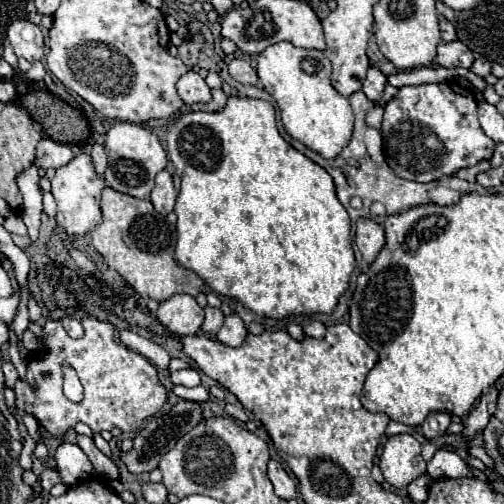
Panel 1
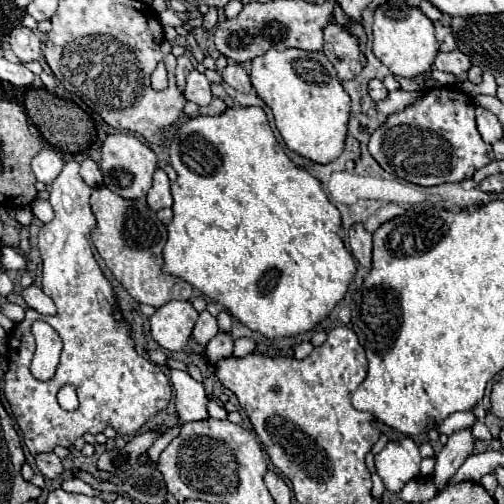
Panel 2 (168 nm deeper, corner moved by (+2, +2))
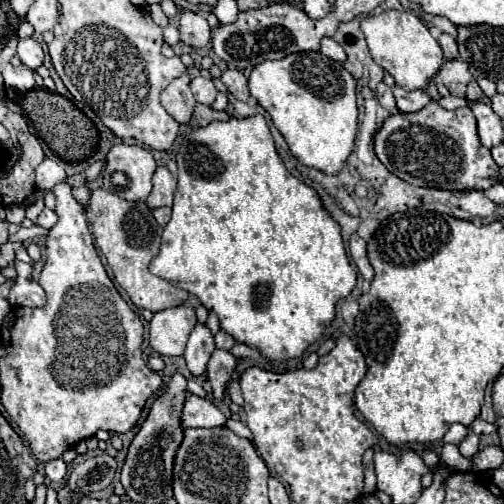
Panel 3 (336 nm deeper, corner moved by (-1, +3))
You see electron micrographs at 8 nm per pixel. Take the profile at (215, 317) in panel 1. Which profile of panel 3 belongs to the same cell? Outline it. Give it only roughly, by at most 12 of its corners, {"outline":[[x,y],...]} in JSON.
{"outline":[[196,324],[184,352],[194,376],[206,372],[214,352],[214,334]]}

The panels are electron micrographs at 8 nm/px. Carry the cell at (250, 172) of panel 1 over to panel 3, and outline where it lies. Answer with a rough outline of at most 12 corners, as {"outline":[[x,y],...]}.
{"outline":[[262,114],[182,138],[150,272],[290,360],[356,286]]}

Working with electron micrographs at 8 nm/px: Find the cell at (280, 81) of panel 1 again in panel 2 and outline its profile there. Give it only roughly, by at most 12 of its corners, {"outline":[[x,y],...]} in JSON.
{"outline":[[269,49],[251,85],[285,145],[345,145],[351,99],[323,53]]}

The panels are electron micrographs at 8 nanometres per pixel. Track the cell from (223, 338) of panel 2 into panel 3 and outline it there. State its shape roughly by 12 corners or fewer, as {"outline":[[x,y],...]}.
{"outline":[[216,348],[206,370],[216,398],[224,396],[236,358]]}

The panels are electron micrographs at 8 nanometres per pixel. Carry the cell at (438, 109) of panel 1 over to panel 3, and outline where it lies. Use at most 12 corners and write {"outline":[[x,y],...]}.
{"outline":[[430,102],[374,136],[412,186],[488,190],[498,166],[468,106]]}

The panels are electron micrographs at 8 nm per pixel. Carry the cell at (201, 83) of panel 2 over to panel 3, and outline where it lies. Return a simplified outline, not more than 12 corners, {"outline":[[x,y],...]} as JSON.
{"outline":[[192,78],[190,88],[196,102],[212,104],[218,90],[212,80]]}

